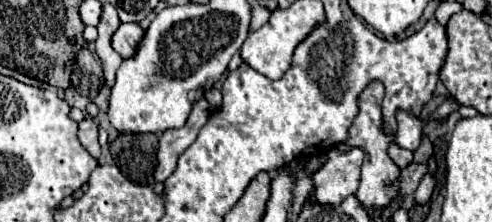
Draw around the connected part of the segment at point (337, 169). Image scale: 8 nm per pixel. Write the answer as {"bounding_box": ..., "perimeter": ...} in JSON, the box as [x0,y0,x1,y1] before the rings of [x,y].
{"bounding_box":[312,149,364,205],"perimeter":[[[330,149],[326,163],[312,175],[314,191],[312,203],[318,205],[340,205],[346,197],[354,195],[360,183],[360,165],[364,153],[362,149],[340,151]]]}

